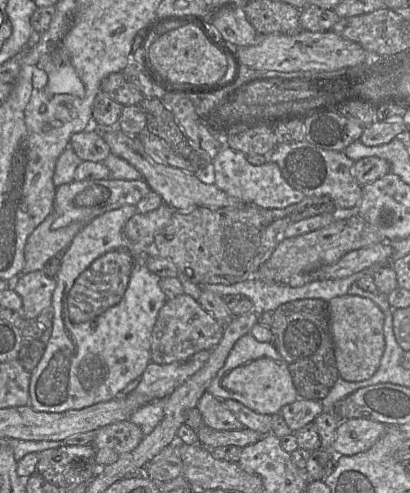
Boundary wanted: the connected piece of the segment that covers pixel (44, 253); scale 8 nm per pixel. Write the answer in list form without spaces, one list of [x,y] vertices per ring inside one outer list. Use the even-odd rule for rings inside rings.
[[[53,211],[28,237],[24,248],[23,274],[42,270],[48,260],[68,248],[74,237],[87,224],[73,222],[53,230],[52,223],[56,219],[57,214]]]

